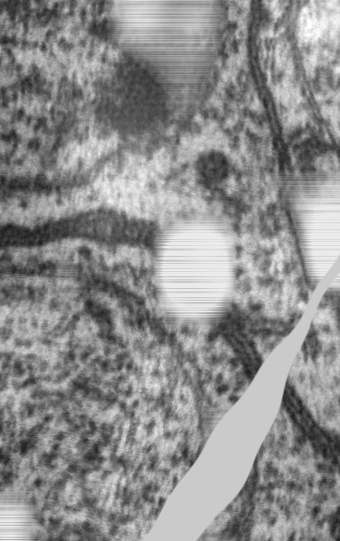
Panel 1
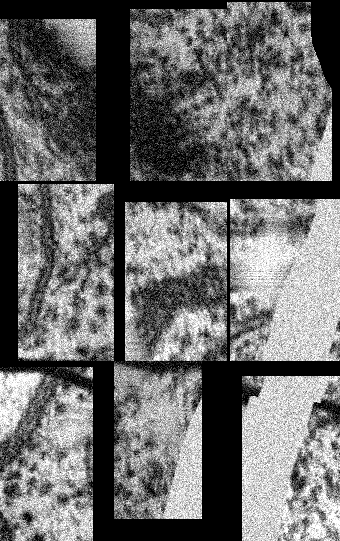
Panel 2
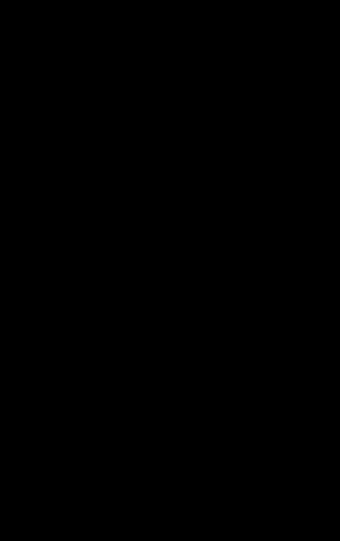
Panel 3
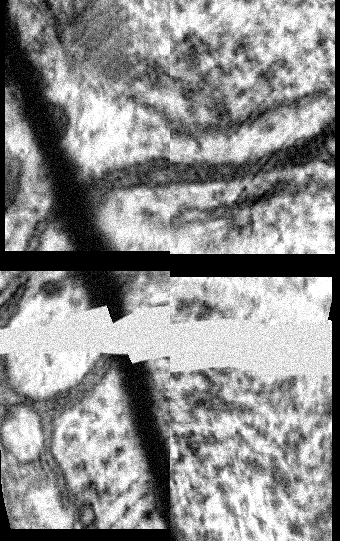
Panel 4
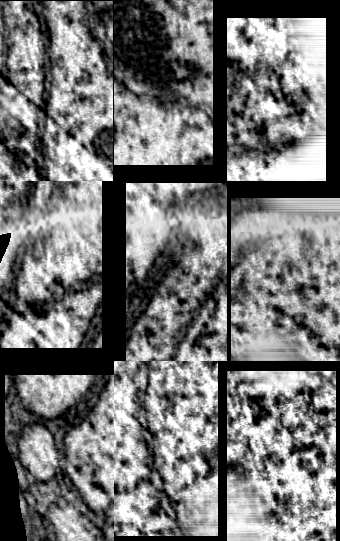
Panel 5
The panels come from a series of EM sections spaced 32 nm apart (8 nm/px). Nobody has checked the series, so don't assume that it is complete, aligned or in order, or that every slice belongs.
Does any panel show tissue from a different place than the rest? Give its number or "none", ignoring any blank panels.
none

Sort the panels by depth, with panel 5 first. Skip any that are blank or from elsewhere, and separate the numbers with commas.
5, 4, 2, 1

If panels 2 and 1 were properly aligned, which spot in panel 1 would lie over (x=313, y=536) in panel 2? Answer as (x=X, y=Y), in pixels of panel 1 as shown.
(x=74, y=503)

